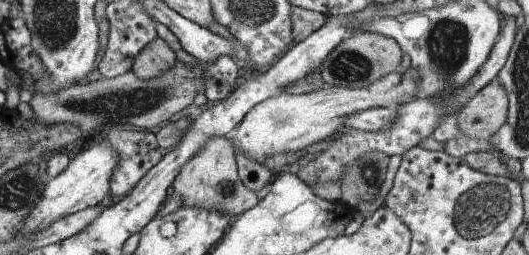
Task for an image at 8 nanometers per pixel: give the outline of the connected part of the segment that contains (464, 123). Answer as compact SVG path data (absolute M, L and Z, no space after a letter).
M495 78L458 111L459 129L470 138L492 138L506 124L508 111L507 92Z

